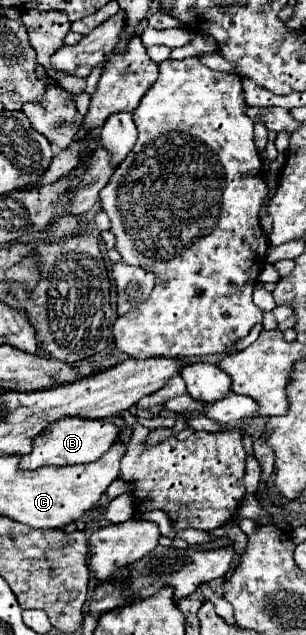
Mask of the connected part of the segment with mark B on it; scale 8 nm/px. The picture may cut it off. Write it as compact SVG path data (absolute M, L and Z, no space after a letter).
M63 418L57 420L51 426L51 432L47 436L39 436L35 442L35 450L31 454L21 456L21 468L33 470L39 466L55 464L55 466L71 466L71 464L85 464L85 462L95 462L101 458L105 450L109 450L115 442L119 442L121 434L119 428L111 420L91 420L91 418Z

